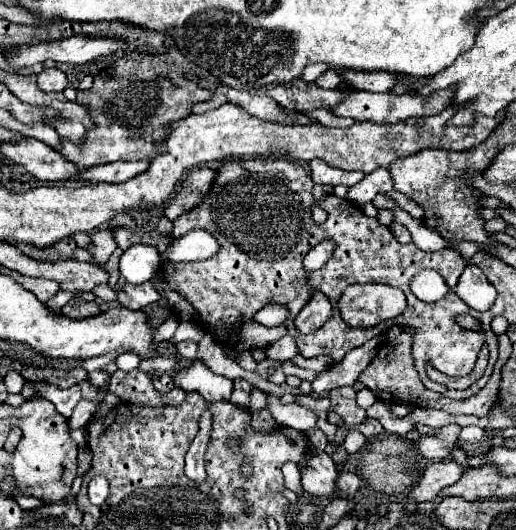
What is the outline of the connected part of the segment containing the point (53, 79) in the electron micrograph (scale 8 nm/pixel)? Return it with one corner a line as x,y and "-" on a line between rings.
43,69
39,73
39,79
37,79
37,85
41,91
45,93
51,93
51,91
63,91
67,87
67,77
63,71
59,69

